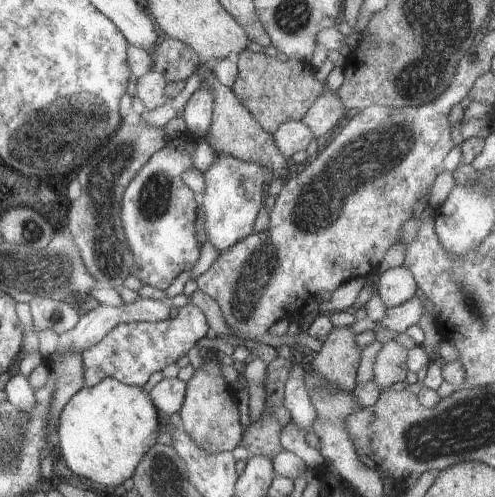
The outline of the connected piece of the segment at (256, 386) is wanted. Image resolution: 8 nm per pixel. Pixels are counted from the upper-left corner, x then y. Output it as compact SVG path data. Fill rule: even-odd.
M255 356L246 365L241 365L241 368L248 381L250 391L249 417L252 423L256 423L265 411L266 391L264 381L267 374L267 365L260 356Z

